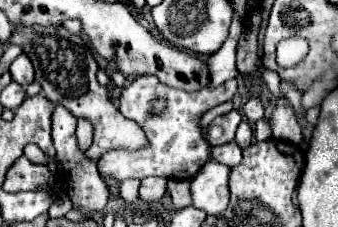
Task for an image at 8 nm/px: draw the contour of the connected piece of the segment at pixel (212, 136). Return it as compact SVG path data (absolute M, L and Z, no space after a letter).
M231 110L231 112L227 112L227 114L215 118L215 120L207 126L207 132L205 132L207 142L209 142L211 146L219 146L219 144L231 142L231 140L235 138L235 130L237 130L241 118L243 118L243 116L241 116L237 110Z

